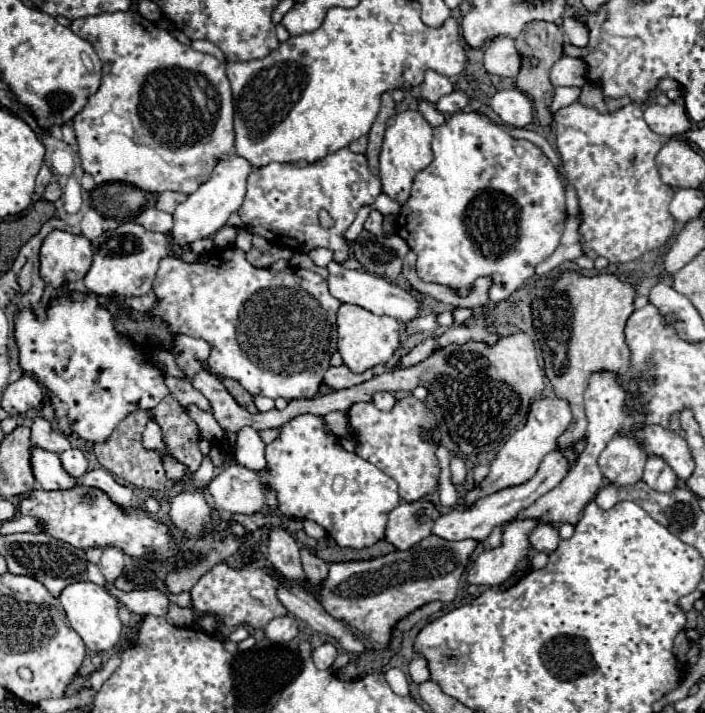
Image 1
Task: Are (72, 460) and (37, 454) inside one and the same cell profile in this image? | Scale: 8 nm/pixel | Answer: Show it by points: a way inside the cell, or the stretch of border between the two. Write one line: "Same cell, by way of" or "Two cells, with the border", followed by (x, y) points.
Two cells, with the border (60, 456), (60, 461), (62, 461), (64, 469), (70, 475), (72, 475), (72, 477), (75, 477), (78, 480)

